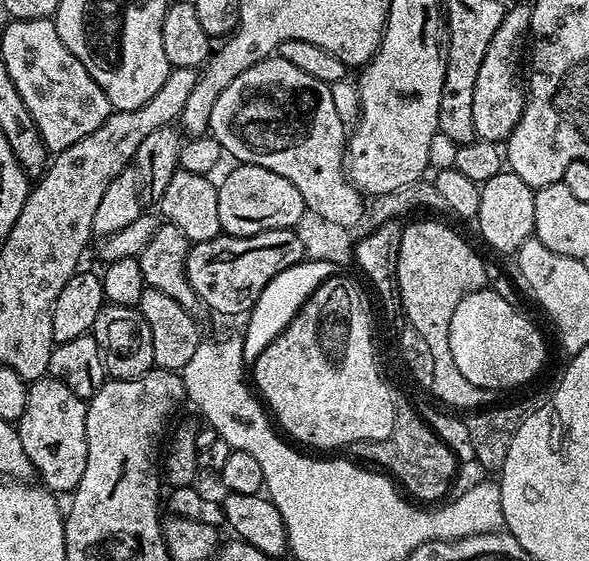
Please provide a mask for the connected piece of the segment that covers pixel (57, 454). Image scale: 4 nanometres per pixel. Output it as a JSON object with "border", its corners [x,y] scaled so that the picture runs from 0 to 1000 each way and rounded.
{"border":[[[88,668],[70,670],[49,686],[48,717],[41,724],[41,738],[29,749],[34,795],[41,795],[41,809],[48,809],[51,832],[61,843],[63,854],[83,875],[93,881],[124,879],[129,866],[136,866],[136,850],[143,845],[143,831],[149,825],[149,781],[146,779],[146,722],[109,681],[102,681]]]}

